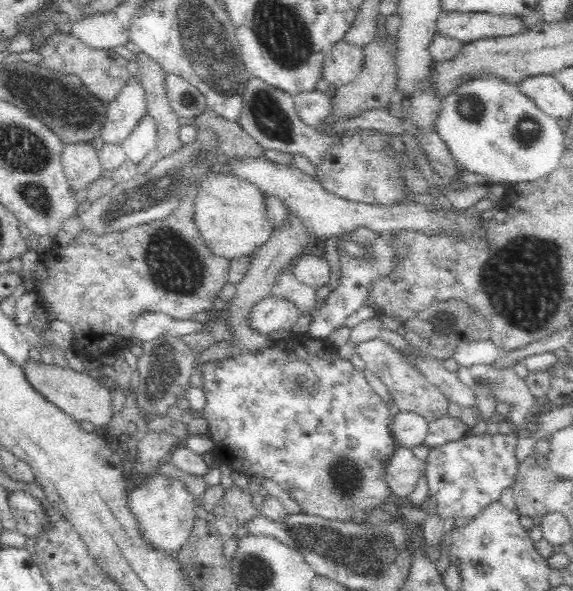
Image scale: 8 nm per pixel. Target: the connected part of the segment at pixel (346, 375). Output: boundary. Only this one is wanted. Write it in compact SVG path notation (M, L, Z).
M292 333L285 340L272 342L257 351L245 352L234 358L225 357L205 363L202 366L204 375L202 390L206 395L206 405L202 414L209 422L209 437L215 444L213 455L233 471L255 477L271 478L297 502L305 514L357 522L368 518L365 509L391 500L391 493L385 482L382 481L378 469L380 462L385 461L391 455L391 451L397 444L388 428L392 417L389 415L388 403L381 400L379 395L373 391L367 382L363 369L355 369L353 364L350 359L345 359L341 355L341 351L327 339L316 339L307 333Z

